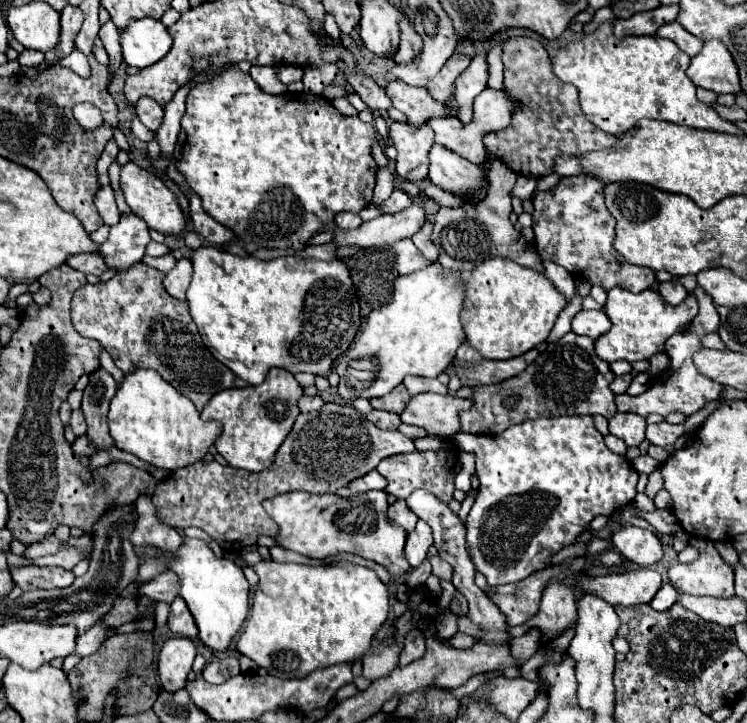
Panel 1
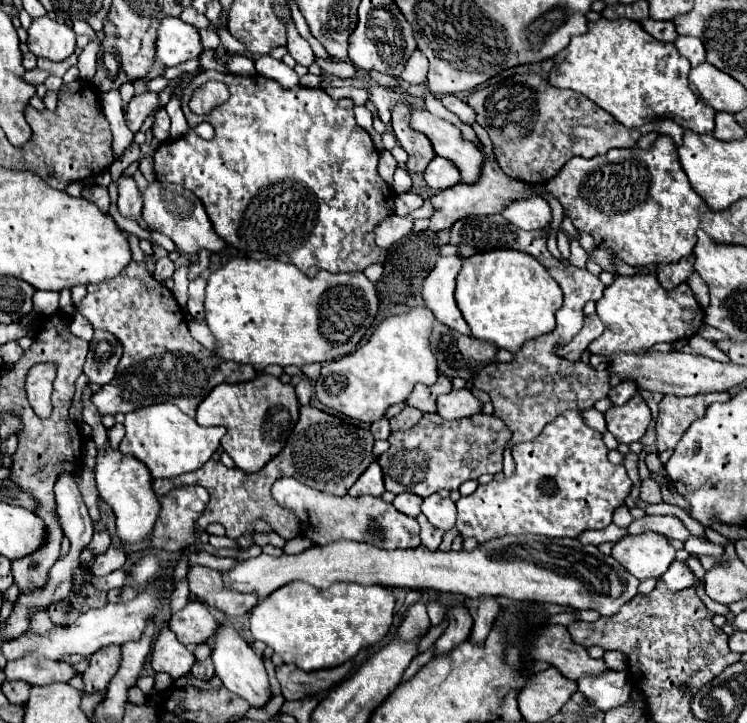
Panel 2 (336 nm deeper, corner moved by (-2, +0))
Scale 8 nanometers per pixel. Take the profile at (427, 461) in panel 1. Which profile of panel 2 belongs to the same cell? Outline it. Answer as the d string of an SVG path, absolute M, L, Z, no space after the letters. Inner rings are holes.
M424 414L416 426L392 432L388 438L390 448L378 456L386 490L394 494L412 492L426 498L442 488L458 490L462 482L476 480L480 474L500 474L502 452L510 436L508 426L496 416L474 414L470 418L444 420L438 414Z

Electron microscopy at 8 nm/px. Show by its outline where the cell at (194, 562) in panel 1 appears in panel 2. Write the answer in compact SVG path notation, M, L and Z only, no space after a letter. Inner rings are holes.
M218 622L218 628L214 632L214 646L212 646L212 662L216 668L216 676L222 680L222 684L234 692L246 698L252 706L262 706L268 700L270 694L270 684L268 684L268 674L264 670L262 658L248 646L248 642L240 636L236 628L230 624Z

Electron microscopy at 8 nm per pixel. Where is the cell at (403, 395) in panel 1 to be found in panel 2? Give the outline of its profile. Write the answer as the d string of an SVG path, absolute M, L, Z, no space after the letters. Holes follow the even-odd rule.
M406 406L398 416L390 418L390 426L392 426L392 430L406 430L406 428L414 426L420 418L422 418L422 412L418 408Z

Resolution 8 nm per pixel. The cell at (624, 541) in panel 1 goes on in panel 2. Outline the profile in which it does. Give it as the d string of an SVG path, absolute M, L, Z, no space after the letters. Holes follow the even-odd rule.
M656 532L626 536L612 546L612 556L636 578L660 578L674 562L676 550Z

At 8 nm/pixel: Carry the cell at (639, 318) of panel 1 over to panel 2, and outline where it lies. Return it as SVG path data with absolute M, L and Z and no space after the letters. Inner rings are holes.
M654 274L616 276L614 284L608 286L604 290L604 296L596 302L596 312L606 324L606 330L602 338L594 340L588 346L588 350L592 356L604 358L610 358L616 352L644 354L658 342L692 338L704 326L704 310L696 302L690 286L680 284L674 290L664 290Z

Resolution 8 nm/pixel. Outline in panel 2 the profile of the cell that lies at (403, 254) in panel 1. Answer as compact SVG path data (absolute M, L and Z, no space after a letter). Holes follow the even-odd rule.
M440 256L430 274L424 278L420 294L426 304L436 316L438 322L450 326L460 334L470 334L466 320L462 318L458 304L454 300L456 276L460 272L462 260L458 256Z

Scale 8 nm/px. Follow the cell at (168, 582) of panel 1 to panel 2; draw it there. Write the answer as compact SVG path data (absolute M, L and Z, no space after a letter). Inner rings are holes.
M506 536L496 538L494 542L478 544L476 550L466 552L430 552L424 546L418 546L414 550L380 550L370 544L354 542L354 540L338 540L330 542L326 546L312 546L296 556L282 554L278 558L260 554L258 558L248 558L236 562L236 566L222 574L224 588L244 592L244 594L256 594L260 600L270 596L274 590L284 586L286 582L302 580L318 588L330 588L336 582L354 582L354 584L382 584L382 586L400 586L400 588L412 588L412 590L438 590L438 592L454 592L462 594L466 598L482 598L482 596L506 596L512 600L528 600L528 602L550 602L550 604L562 604L572 608L584 608L584 610L596 610L602 616L616 614L620 606L630 602L638 594L640 580L634 578L626 568L622 568L612 556L602 554L596 546L584 546L580 540L574 538L542 538L542 536Z

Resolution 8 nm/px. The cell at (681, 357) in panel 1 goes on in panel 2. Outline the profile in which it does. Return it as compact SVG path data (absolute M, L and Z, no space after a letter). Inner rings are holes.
M666 394L658 404L660 412L656 418L656 444L658 450L674 448L684 436L686 428L706 412L706 394L698 396L674 396Z

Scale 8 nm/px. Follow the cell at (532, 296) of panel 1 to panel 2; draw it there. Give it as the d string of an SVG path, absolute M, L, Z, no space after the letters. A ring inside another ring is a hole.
M492 250L464 260L456 280L456 302L474 338L518 352L526 342L554 330L556 312L562 306L562 290L530 254Z

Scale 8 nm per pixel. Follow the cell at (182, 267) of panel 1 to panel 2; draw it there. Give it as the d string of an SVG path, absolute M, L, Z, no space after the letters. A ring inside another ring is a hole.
M202 276L194 278L188 288L188 312L196 320L204 318L204 288L206 288L206 280Z

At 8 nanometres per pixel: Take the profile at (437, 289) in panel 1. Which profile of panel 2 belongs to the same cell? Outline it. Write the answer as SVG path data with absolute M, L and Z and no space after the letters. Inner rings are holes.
M414 306L404 314L384 318L360 350L330 364L322 364L322 372L316 382L316 398L328 408L350 418L376 422L384 416L388 406L406 402L414 384L424 382L426 386L432 386L438 378L438 364L430 350L434 320L434 314L424 306Z

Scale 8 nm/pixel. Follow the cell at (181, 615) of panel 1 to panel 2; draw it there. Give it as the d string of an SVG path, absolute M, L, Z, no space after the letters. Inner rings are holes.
M190 600L180 612L172 614L170 630L182 644L202 644L214 634L216 618L200 600Z

